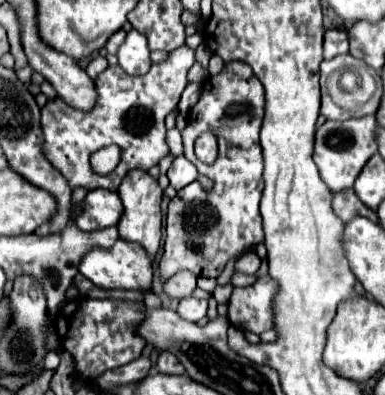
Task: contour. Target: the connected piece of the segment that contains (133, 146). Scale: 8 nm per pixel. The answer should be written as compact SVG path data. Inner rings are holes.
M183 44L169 52L167 60L151 64L145 76L123 74L119 66L109 66L107 70L103 70L93 80L97 90L97 102L89 112L77 110L61 98L53 98L45 104L45 108L41 108L41 130L45 138L43 154L65 176L71 190L107 188L115 192L127 172L147 172L169 154L169 146L165 144L165 116L175 110L179 96L187 86L187 72L193 64L195 50ZM113 144L121 148L121 160L117 168L107 176L93 172L89 164L91 154L101 150L103 146Z

